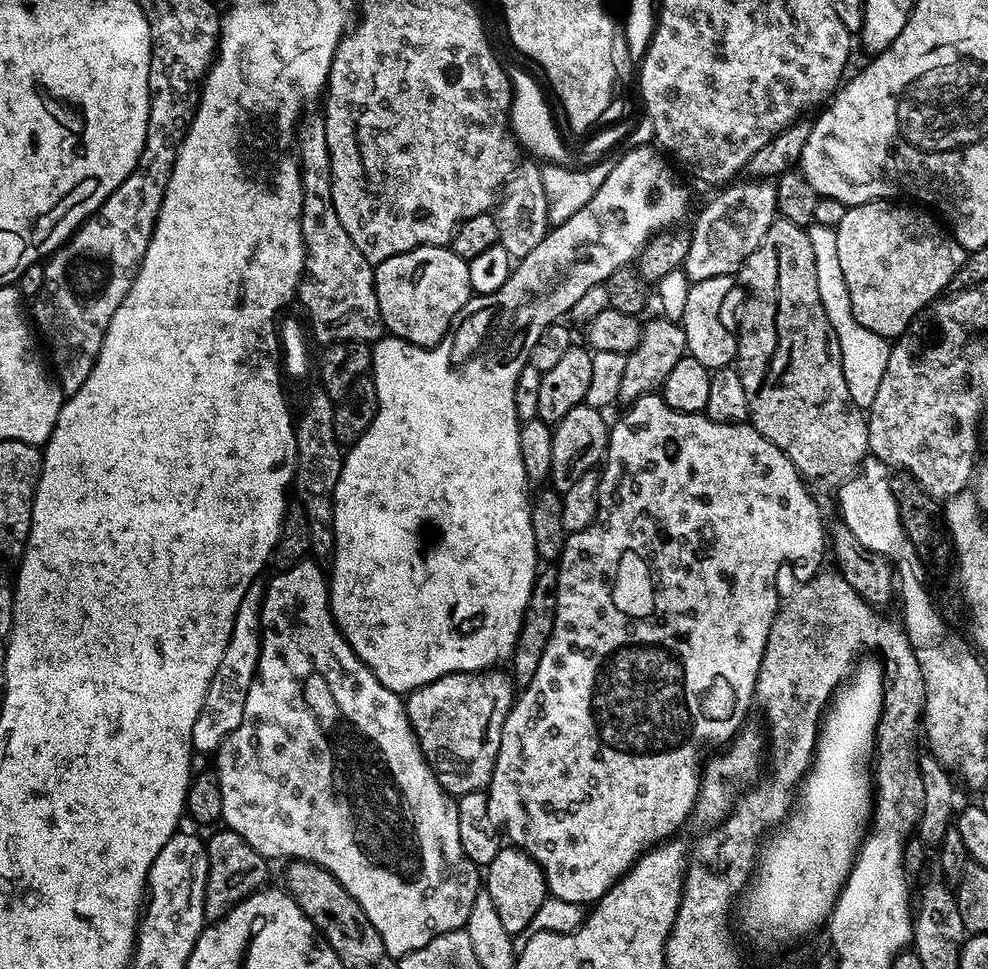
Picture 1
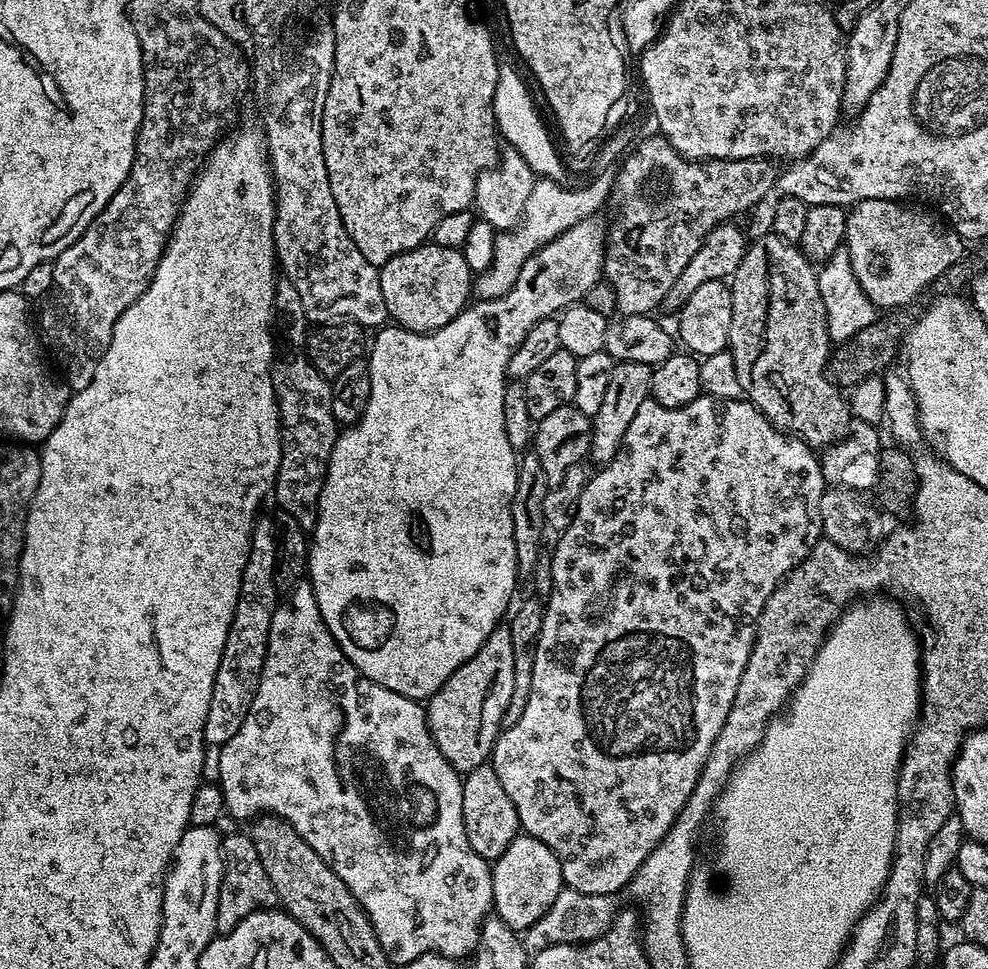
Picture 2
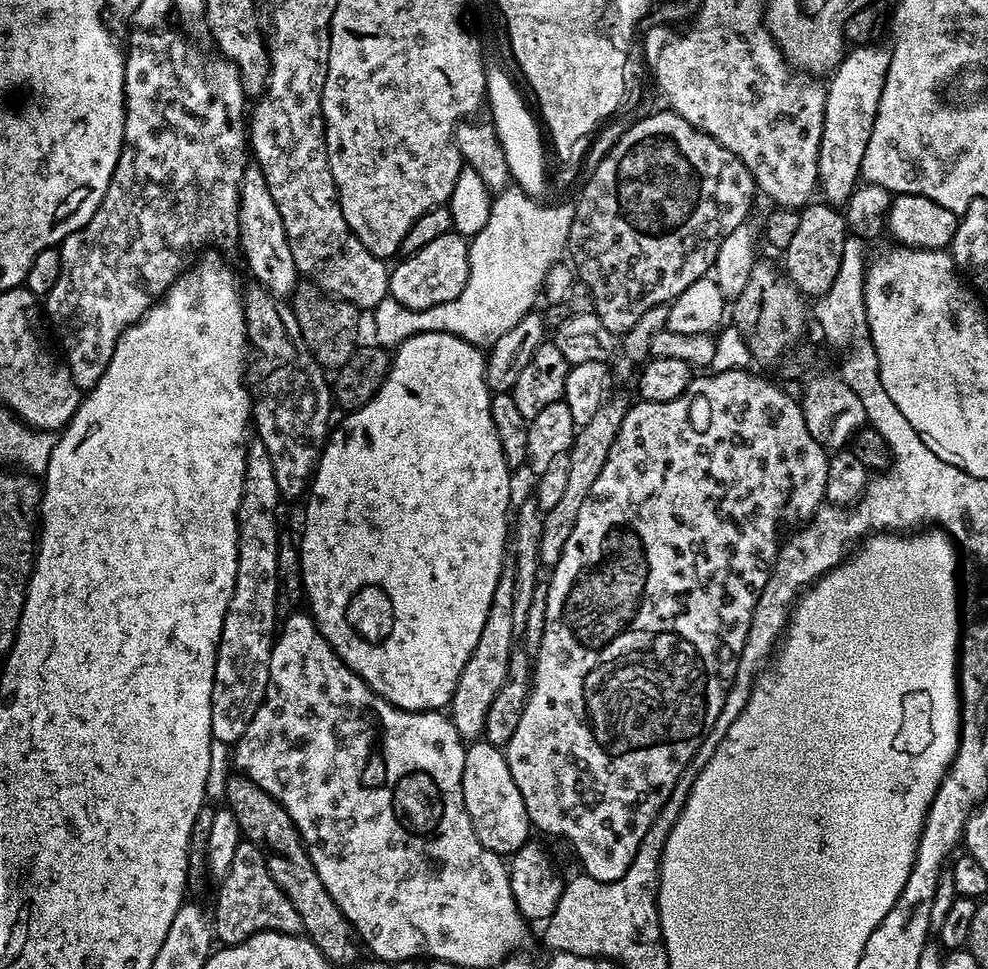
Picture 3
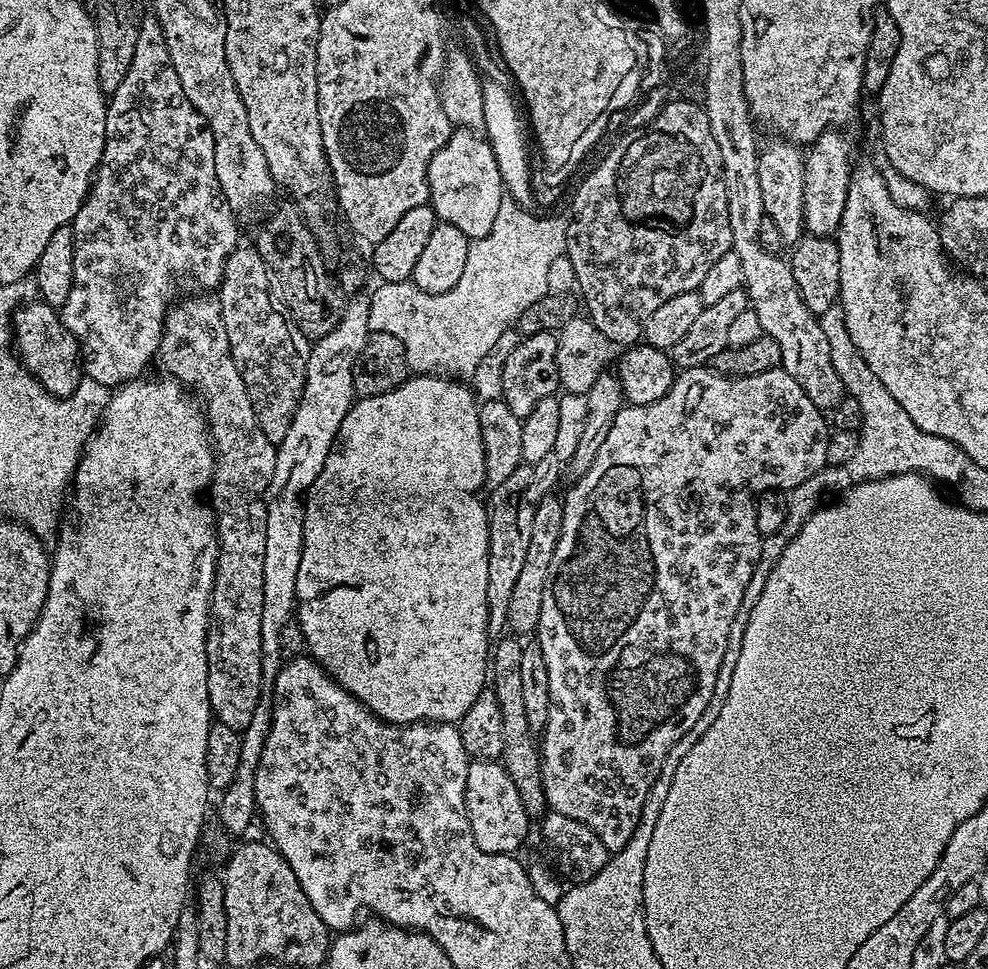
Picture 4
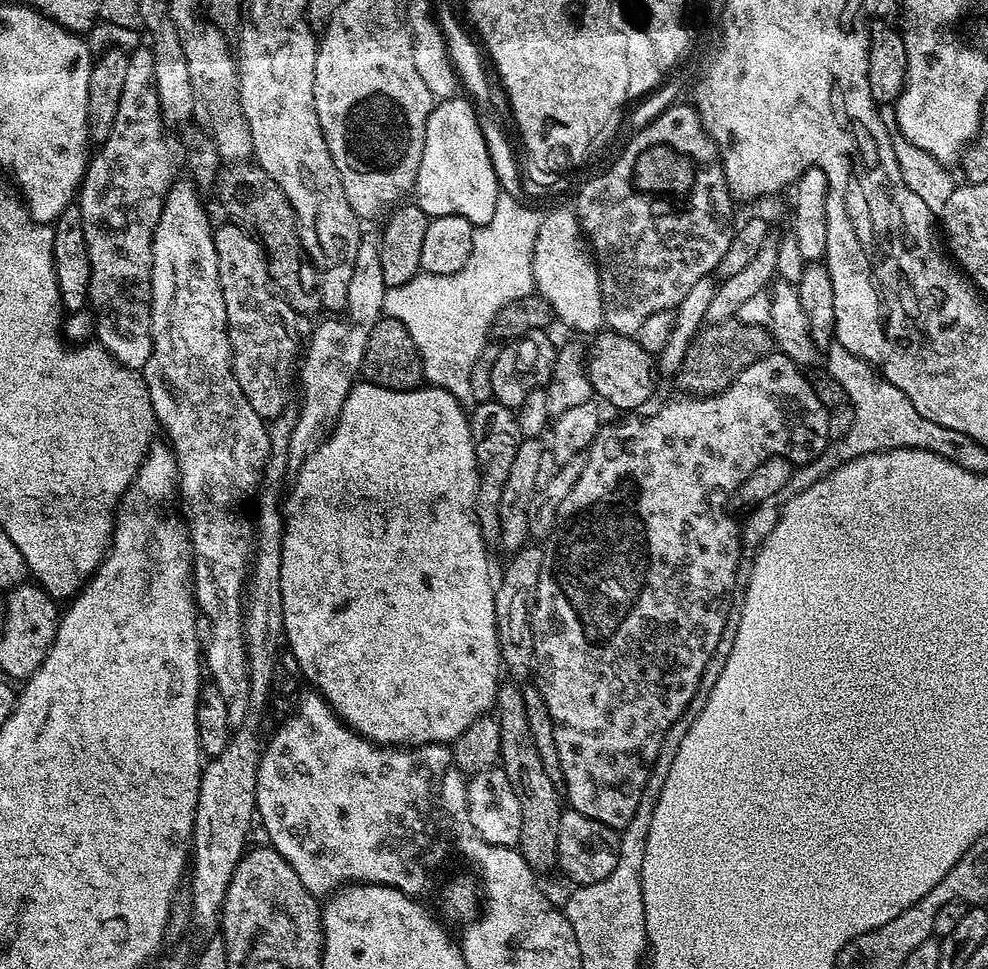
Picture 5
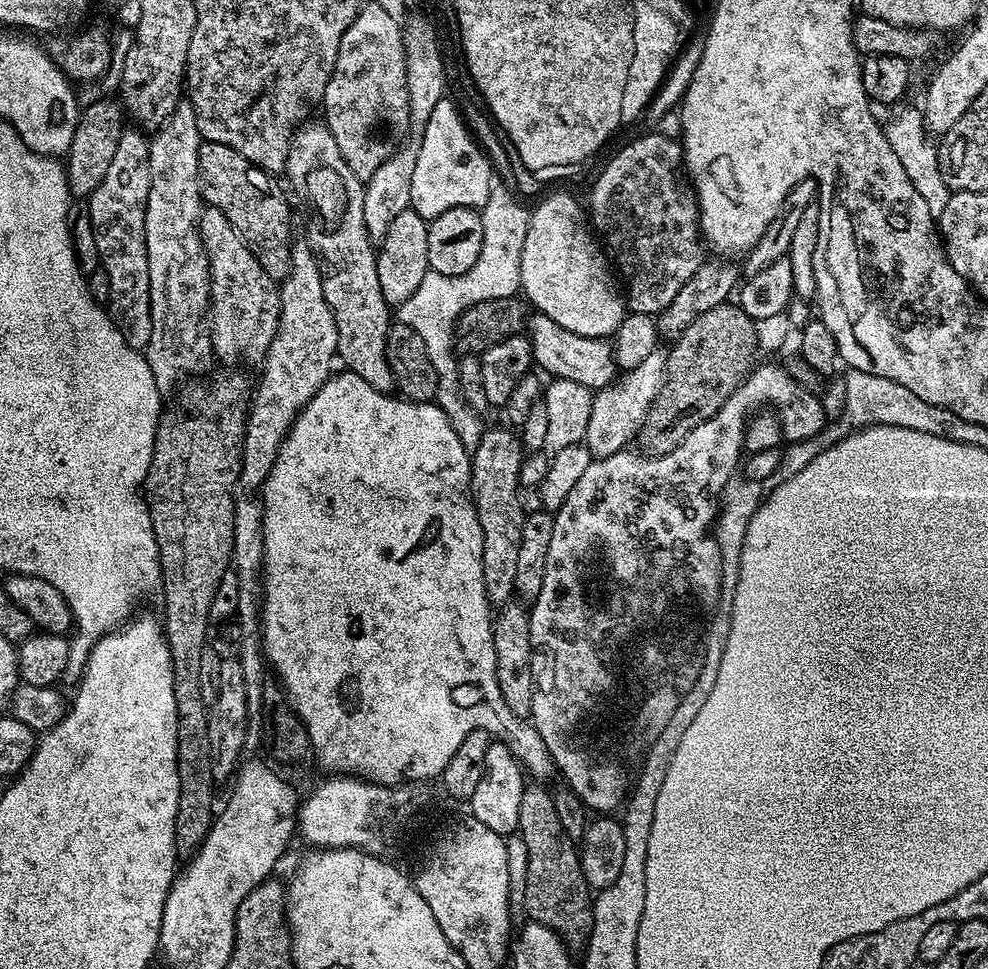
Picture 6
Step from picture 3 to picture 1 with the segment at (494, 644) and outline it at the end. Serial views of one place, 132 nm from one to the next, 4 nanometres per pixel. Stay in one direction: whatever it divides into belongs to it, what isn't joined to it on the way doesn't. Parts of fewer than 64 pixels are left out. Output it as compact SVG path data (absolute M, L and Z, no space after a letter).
M507 671L455 672L432 680L426 686L407 693L404 709L416 740L420 744L426 762L440 785L453 798L459 798L487 789L494 774L494 762L498 758L498 746L502 742L502 726L514 703L514 681Z

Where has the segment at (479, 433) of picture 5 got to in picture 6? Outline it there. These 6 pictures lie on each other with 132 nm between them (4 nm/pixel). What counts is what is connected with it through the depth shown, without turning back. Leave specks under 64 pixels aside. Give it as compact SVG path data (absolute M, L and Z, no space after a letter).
M485 427L482 442L470 452L470 495L482 530L482 578L486 598L492 606L503 606L513 599L518 574L518 545L522 542L522 522L526 515L519 496L520 467L524 464L526 451L521 437L511 427L503 427Z

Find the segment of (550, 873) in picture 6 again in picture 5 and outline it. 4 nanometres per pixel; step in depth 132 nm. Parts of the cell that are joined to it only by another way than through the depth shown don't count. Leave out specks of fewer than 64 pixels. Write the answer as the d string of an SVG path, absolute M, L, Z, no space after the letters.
M504 682L496 690L494 715L502 730L499 767L503 768L514 794L518 794L518 806L522 806L522 834L518 845L526 862L537 874L544 874L547 868L555 869L558 850L558 822L562 811L562 792L550 782L538 746L530 735L530 725L526 719L526 698L524 688L516 682Z

